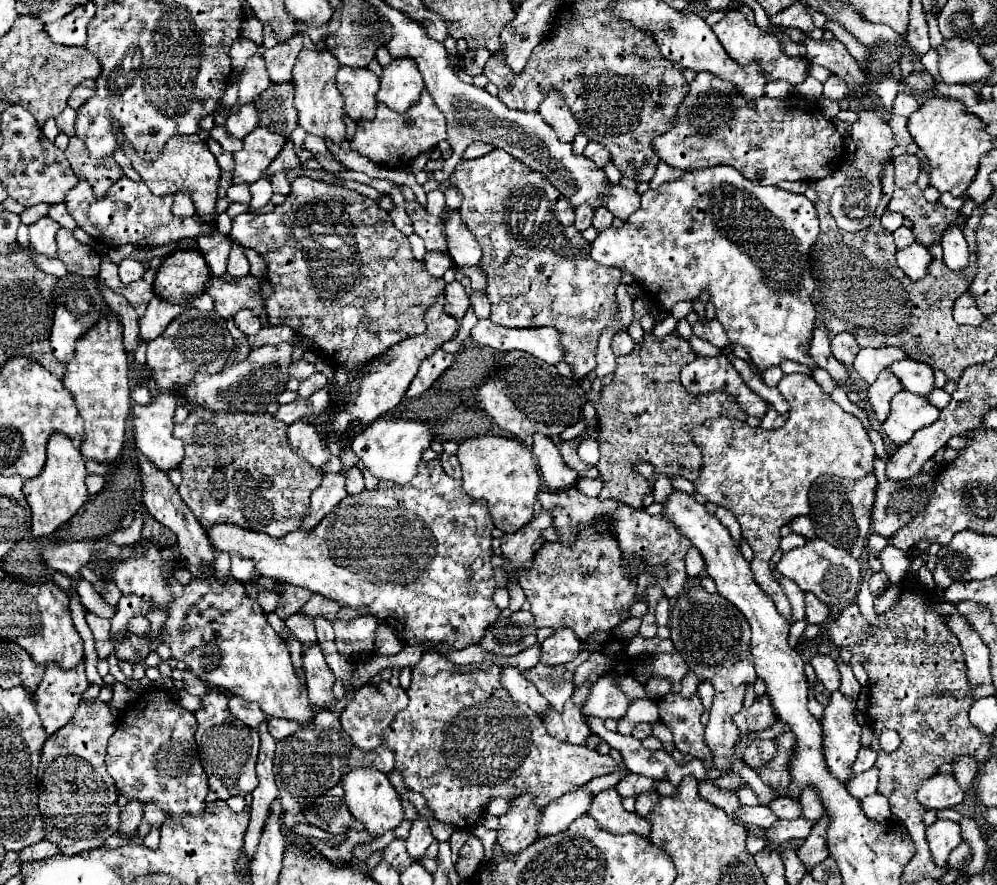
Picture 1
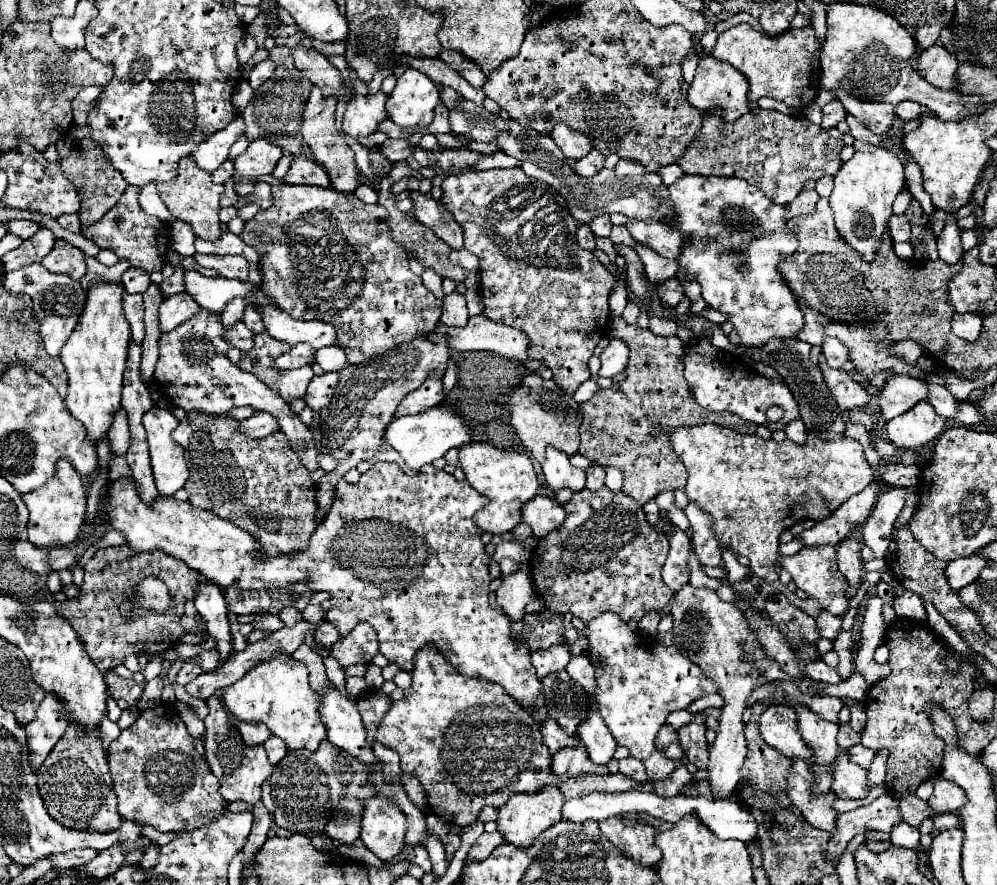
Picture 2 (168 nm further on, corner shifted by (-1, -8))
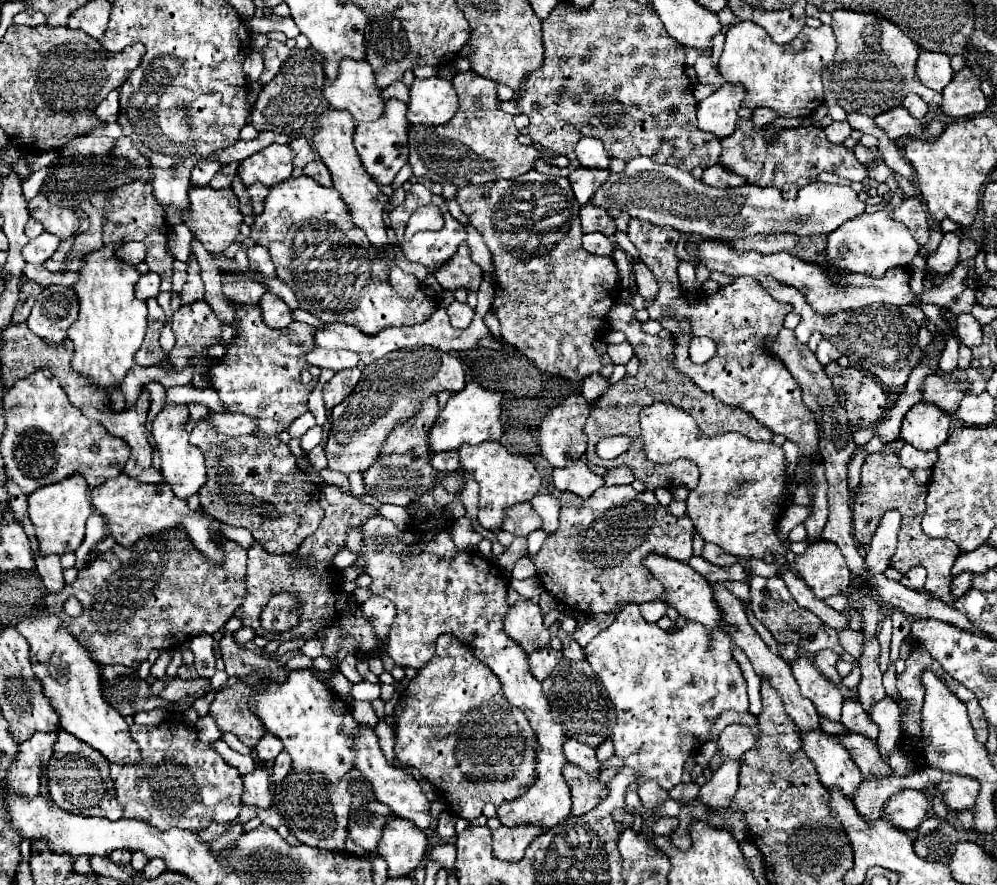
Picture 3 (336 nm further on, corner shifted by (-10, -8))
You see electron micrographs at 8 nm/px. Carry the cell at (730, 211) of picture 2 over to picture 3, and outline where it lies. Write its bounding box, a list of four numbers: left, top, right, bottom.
[702,166,746,188]

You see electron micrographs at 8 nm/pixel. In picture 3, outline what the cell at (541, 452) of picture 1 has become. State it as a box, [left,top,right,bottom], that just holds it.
[552,458,604,498]

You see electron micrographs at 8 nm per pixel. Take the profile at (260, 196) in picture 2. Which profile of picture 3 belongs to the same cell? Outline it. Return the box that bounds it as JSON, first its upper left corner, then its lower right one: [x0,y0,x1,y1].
[248,184,270,214]

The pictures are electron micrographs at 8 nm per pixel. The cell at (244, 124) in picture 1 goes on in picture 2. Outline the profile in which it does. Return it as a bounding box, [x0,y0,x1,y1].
[193,118,243,172]

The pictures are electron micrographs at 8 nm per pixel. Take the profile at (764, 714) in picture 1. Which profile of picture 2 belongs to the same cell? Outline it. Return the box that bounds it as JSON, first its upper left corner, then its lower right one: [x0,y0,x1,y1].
[759,704,809,764]

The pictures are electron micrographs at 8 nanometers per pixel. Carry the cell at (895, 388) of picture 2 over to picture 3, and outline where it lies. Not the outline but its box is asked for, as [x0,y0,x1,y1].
[922,374,964,414]

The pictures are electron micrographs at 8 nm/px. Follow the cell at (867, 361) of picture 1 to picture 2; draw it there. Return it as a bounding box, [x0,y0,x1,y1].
[893,340,923,364]

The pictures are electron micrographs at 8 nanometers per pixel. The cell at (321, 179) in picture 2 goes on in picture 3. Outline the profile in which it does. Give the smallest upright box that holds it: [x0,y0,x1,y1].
[304,160,332,188]

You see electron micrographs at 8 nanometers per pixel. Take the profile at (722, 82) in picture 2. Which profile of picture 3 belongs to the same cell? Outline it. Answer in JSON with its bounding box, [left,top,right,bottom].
[698,82,746,136]

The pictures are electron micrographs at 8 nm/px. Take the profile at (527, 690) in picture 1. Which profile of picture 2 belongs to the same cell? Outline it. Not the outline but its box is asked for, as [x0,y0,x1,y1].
[541,718,577,754]

